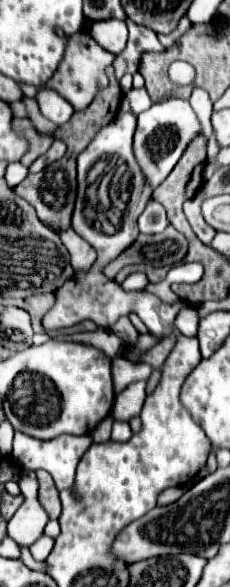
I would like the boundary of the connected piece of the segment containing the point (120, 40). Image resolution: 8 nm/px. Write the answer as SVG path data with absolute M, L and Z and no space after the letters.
M107 19L107 21L97 21L91 25L89 33L97 41L99 47L105 47L105 51L117 55L123 51L127 43L127 23L119 19Z

